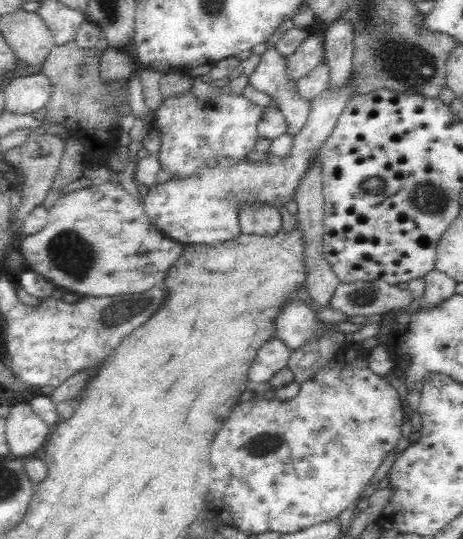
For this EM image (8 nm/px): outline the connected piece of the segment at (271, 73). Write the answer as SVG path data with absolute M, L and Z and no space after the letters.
M287 19L276 29L276 32L267 40L268 44L274 45L274 47L269 47L261 54L257 67L254 69L254 72L251 72L250 76L248 76L248 84L250 84L252 88L268 95L271 98L272 104L276 105L276 107L282 111L282 115L284 115L284 120L287 124L287 132L292 136L298 134L305 125L310 112L310 101L302 98L298 94L296 81L287 76L286 57L282 55L282 53L278 53L275 42L281 38L282 34L294 27L296 27L296 24L293 20Z

